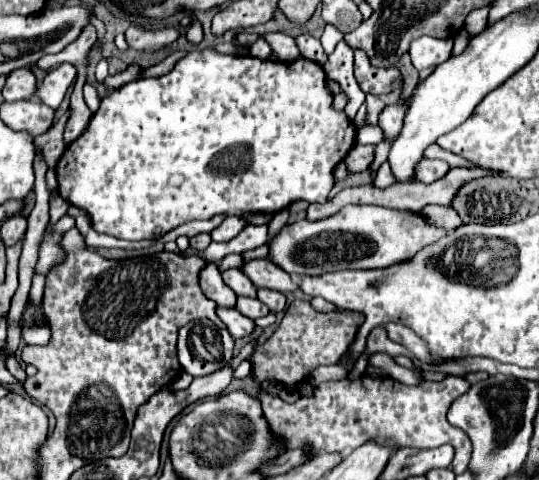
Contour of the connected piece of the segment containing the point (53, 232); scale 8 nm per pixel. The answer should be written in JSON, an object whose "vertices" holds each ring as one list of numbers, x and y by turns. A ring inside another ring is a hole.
{"vertices":[[63,216,59,222,47,226,47,232,43,236,43,242,39,246,39,258,37,258,37,266,35,266,35,274,43,274,47,276,55,266,63,264,67,252,61,246,63,234,67,230,71,230,75,226,75,220,71,216]]}

